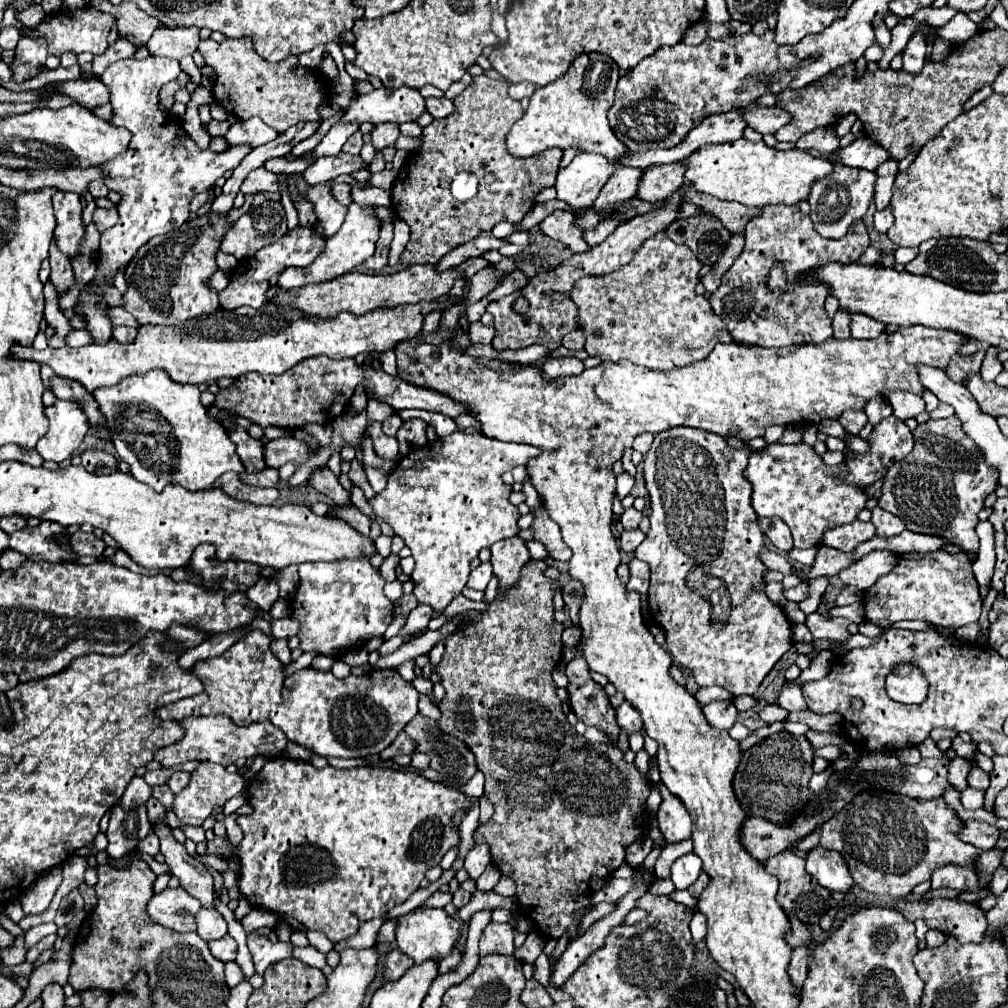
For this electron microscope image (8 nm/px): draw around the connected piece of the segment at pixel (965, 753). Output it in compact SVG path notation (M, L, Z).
M954 738L952 740L952 750L956 752L956 756L962 756L962 758L968 758L968 760L974 760L978 748L974 742L964 742L960 738Z

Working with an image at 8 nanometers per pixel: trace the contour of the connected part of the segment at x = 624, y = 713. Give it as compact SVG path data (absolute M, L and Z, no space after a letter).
M622 702L616 708L616 724L620 726L620 730L626 732L626 736L632 736L634 732L640 732L642 730L640 714L628 702Z

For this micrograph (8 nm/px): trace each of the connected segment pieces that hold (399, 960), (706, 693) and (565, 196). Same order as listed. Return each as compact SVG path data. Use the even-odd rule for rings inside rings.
M394 950L394 952L390 952L386 956L384 964L386 964L386 968L384 968L384 980L386 982L394 982L394 980L398 980L414 964L414 960L410 956L406 956L404 952Z
M719 686L700 688L695 698L701 708L713 700L732 700L733 695Z
M580 152L566 168L560 168L556 174L556 192L558 200L568 202L574 208L592 206L604 182L614 174L616 166L610 164L604 156Z

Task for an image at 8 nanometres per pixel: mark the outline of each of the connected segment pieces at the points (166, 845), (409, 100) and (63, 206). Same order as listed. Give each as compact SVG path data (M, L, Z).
M158 824L156 836L160 838L160 852L166 858L166 864L170 866L172 874L180 880L180 886L194 898L202 902L202 906L212 908L214 906L214 886L212 876L208 870L188 856L184 844L176 842L172 836L170 826Z
M378 88L370 94L356 96L348 112L342 116L342 122L370 122L370 124L382 124L382 122L410 122L416 120L424 112L424 98L418 90L412 88Z
M56 190L52 196L52 202L54 202L56 220L58 220L58 226L54 230L56 244L64 254L68 254L70 258L76 258L80 240L84 236L80 196L72 192Z

